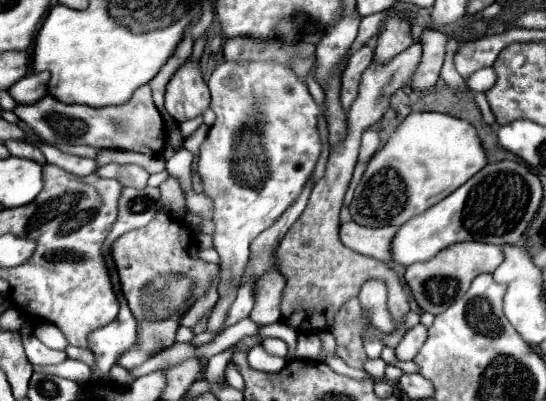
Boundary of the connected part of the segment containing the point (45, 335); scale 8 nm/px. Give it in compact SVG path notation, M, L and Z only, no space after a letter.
M38 324L34 328L34 336L52 350L64 350L68 346L64 334L54 324Z

